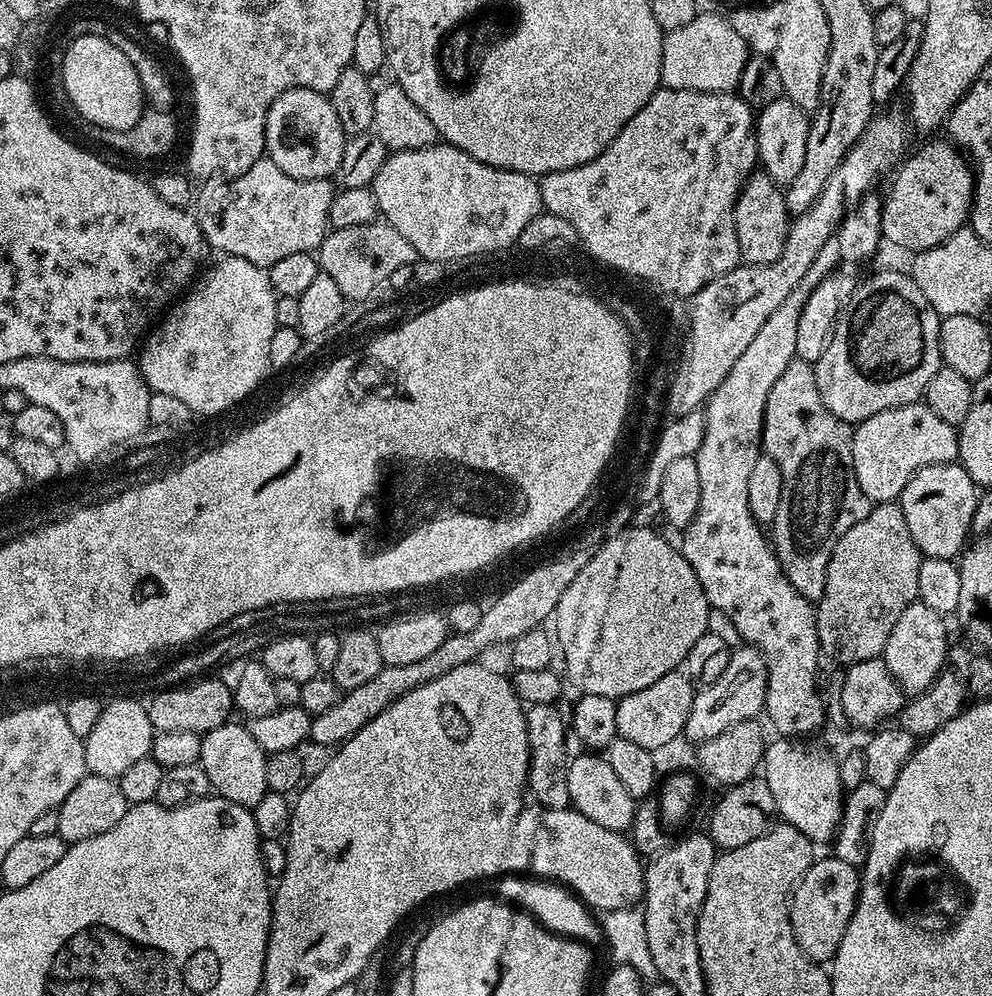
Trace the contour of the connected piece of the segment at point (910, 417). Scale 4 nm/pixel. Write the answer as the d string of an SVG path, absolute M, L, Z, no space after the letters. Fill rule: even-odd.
M917 402L901 408L887 408L855 425L852 433L854 474L862 494L873 505L899 501L908 480L918 470L935 464L953 463L960 455L957 425L942 422L927 404Z

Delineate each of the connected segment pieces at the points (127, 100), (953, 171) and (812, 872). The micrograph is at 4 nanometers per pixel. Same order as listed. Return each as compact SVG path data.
M78 36L71 42L60 64L60 80L73 110L93 129L130 130L146 111L144 91L130 58L105 36Z
M941 138L933 144L924 144L914 152L895 169L891 177L892 189L889 190L888 197L883 197L882 236L897 245L908 246L917 253L946 242L955 231L969 223L976 181L973 165L966 159L965 153L947 139Z
M828 854L825 860L813 859L806 874L792 889L788 906L792 933L802 954L815 964L827 965L836 956L842 934L846 934L846 926L850 926L850 918L856 909L856 899L860 896L860 877L857 865Z

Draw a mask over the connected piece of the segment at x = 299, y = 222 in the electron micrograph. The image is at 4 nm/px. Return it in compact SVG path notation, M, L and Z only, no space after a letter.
M262 158L229 184L232 185L224 196L224 209L220 213L208 208L204 201L212 196L208 188L201 192L199 189L199 199L194 204L194 215L209 249L217 248L224 256L246 258L246 262L268 269L289 254L315 253L330 231L328 215L334 195L331 179L290 178L290 174L278 170L274 161Z

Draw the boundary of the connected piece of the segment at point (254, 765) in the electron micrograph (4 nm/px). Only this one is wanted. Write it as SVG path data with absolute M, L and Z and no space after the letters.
M229 722L203 733L200 741L202 750L199 766L202 770L206 770L206 778L210 778L212 792L224 800L242 805L243 808L256 808L258 802L262 802L262 798L269 792L266 782L268 758L262 746L254 742L248 727L243 723Z

